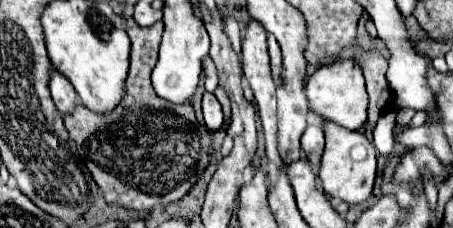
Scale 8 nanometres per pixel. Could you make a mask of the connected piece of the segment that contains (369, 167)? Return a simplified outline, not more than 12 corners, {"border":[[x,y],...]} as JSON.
{"border":[[325,124],[327,196],[365,202],[377,178],[369,138]]}

